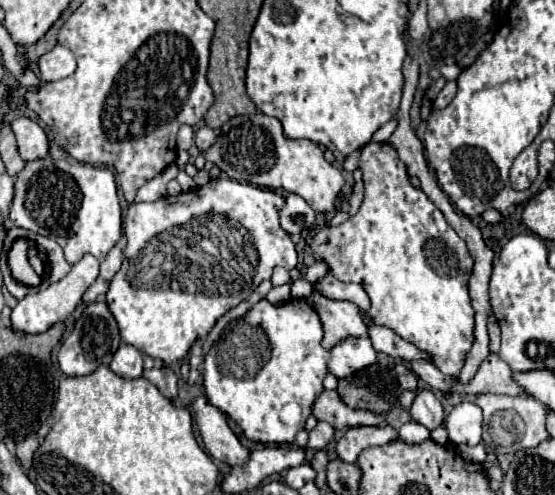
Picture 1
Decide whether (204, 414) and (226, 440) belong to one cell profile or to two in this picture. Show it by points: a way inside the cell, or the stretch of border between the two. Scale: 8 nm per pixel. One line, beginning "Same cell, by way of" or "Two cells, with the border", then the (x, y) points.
Same cell, by way of (212, 432)

